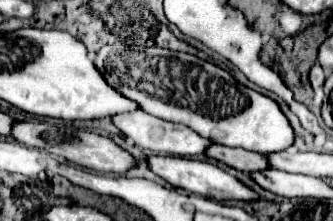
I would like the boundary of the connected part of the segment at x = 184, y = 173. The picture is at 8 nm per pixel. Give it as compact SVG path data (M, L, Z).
M150 156L150 168L154 174L170 182L172 186L184 188L188 192L212 198L212 200L242 200L242 202L254 202L260 200L258 192L254 192L250 186L240 182L236 176L220 170L216 164L210 162L200 162L192 158L180 158L180 156Z

